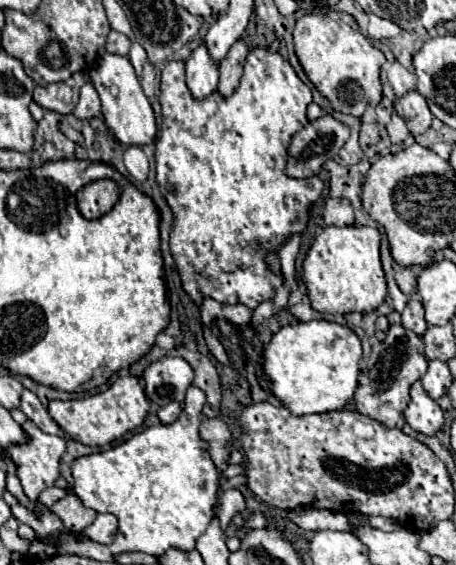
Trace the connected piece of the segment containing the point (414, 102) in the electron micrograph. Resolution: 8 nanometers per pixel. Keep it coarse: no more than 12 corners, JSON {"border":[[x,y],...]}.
{"border":[[418,91],[394,101],[414,135],[428,131],[432,113]]}

